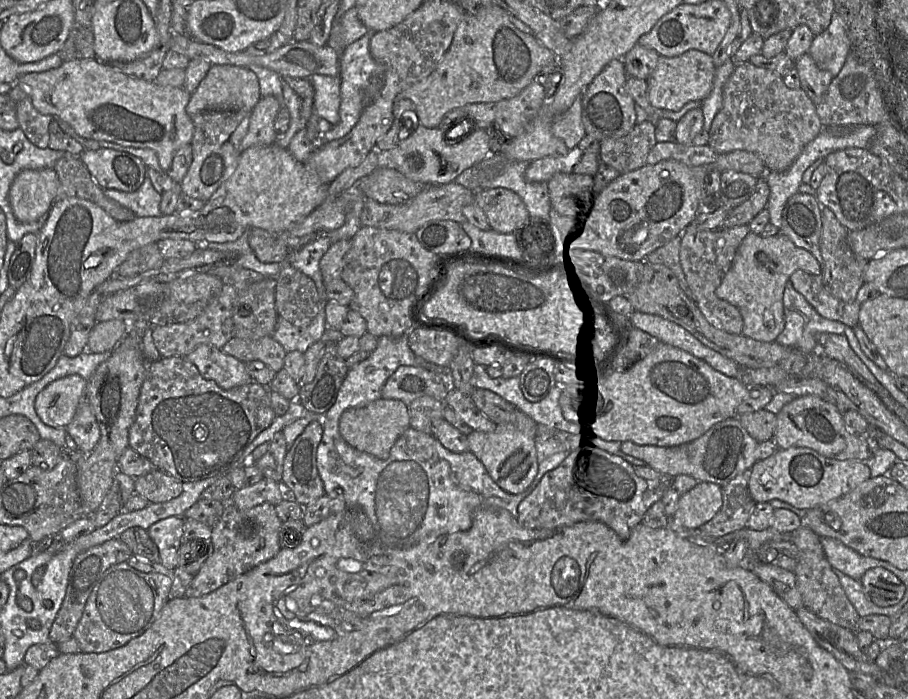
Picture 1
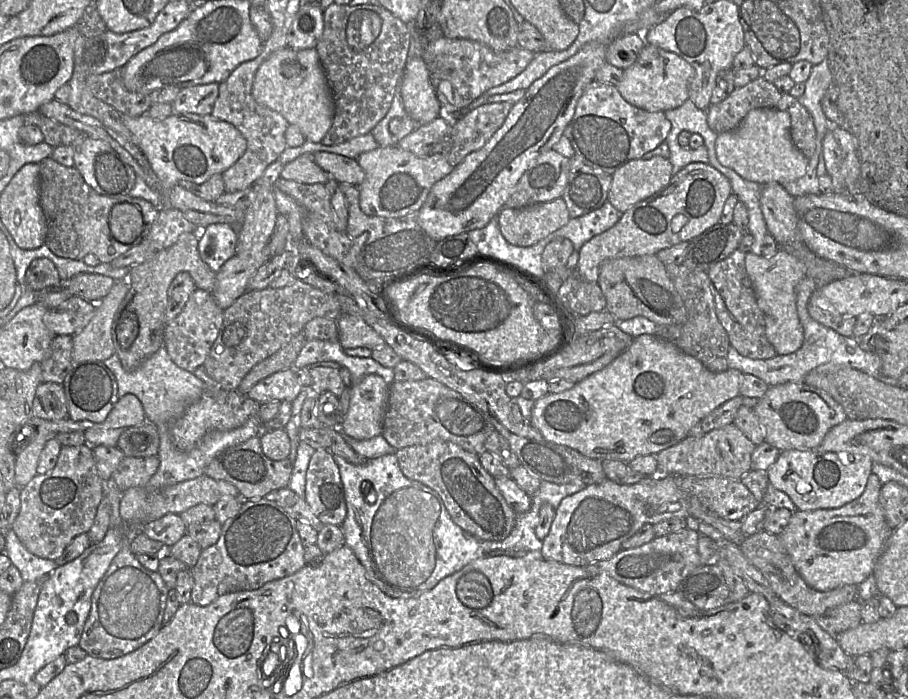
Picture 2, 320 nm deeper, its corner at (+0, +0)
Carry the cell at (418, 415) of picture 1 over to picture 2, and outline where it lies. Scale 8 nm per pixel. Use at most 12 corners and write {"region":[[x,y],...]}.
{"region":[[443,440],[397,449],[403,474],[435,490],[484,541],[517,515],[478,455]]}

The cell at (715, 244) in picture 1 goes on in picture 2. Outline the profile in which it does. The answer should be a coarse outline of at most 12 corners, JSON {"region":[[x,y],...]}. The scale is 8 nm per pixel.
{"region":[[739,246],[707,271],[730,346],[777,354]]}

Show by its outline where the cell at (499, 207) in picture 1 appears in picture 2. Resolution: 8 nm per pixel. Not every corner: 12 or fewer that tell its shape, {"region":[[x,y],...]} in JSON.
{"region":[[563,197],[498,213],[502,235],[529,247],[570,220]]}

